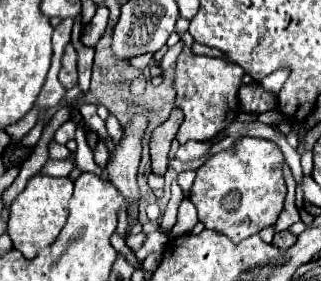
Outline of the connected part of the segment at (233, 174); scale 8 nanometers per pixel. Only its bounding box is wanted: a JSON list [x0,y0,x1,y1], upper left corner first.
[189,137,287,241]

